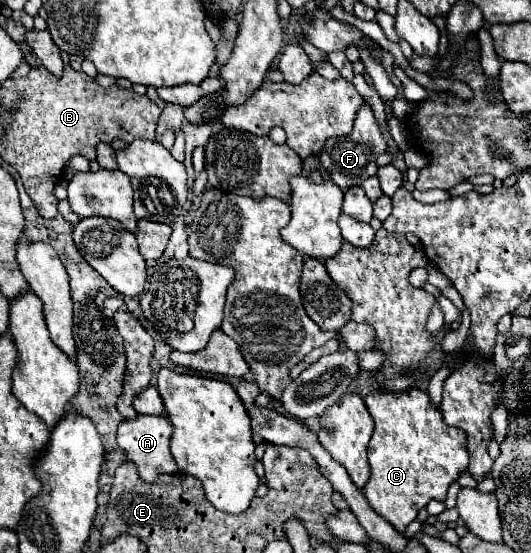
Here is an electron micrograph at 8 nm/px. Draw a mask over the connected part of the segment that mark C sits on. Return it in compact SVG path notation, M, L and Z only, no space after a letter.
M410 388L408 392L386 392L386 390L374 390L366 398L366 408L370 416L374 418L374 434L368 444L368 460L372 468L372 476L368 484L362 488L364 496L368 498L368 504L378 512L382 518L386 518L400 534L404 534L404 528L416 520L418 510L424 508L432 498L444 500L448 486L468 468L468 452L466 452L466 434L460 428L448 426L442 420L442 414L436 406L430 404L428 394Z

